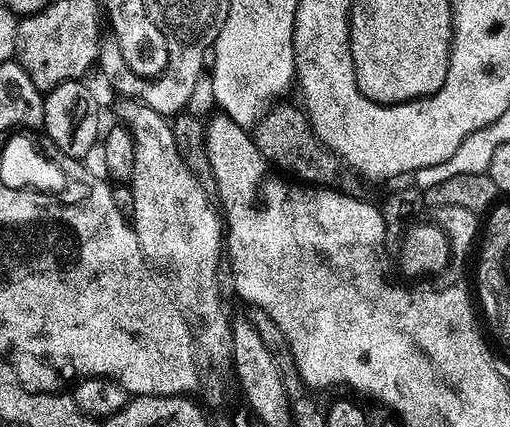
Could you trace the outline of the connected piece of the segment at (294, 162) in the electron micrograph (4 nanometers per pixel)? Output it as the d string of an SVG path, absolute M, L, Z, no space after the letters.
M284 104L273 105L254 127L254 140L258 151L262 151L269 166L275 167L281 174L289 173L292 176L289 178L297 182L309 187L335 186L336 176L339 175L340 169L342 170L340 158L320 142L320 137L312 130L308 114L303 108L295 109L292 105Z

